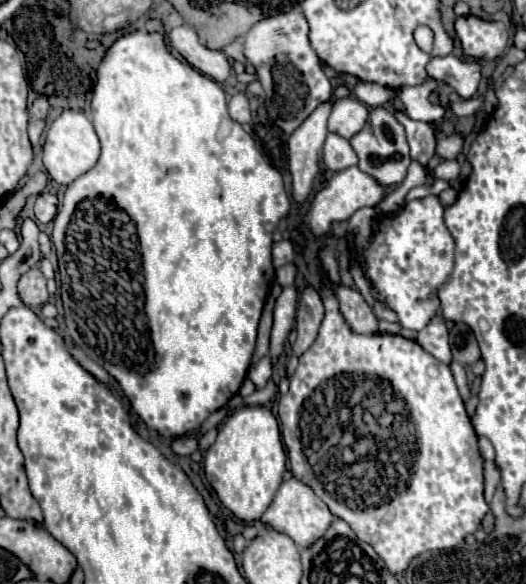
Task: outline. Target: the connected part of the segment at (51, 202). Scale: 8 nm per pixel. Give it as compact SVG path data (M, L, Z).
M44 193L36 199L36 205L34 205L34 213L36 213L36 219L40 223L50 223L56 215L56 207L58 207L58 197L56 195L50 195L50 193Z

